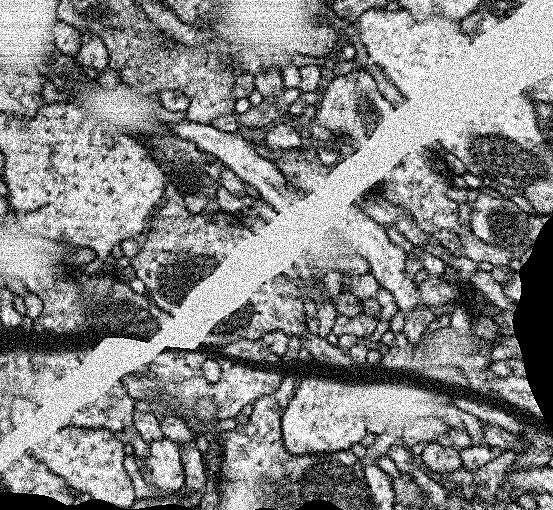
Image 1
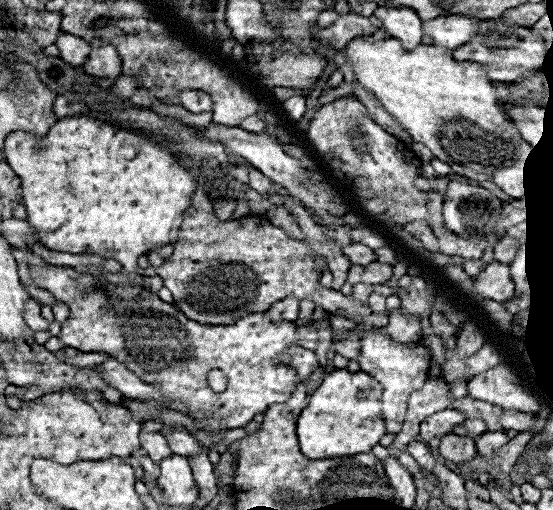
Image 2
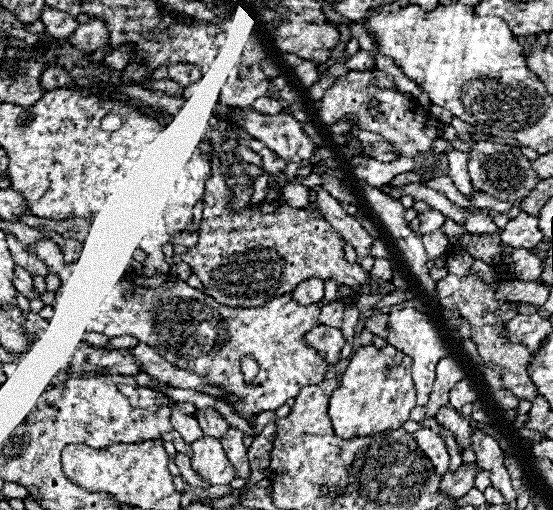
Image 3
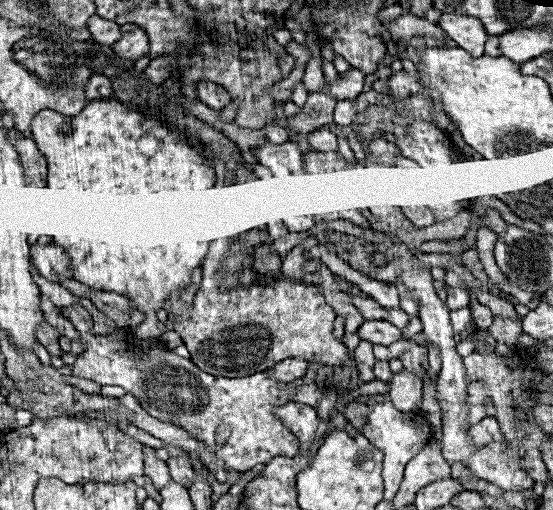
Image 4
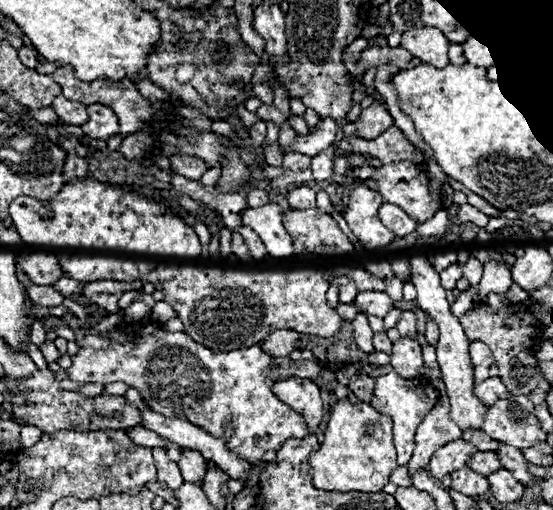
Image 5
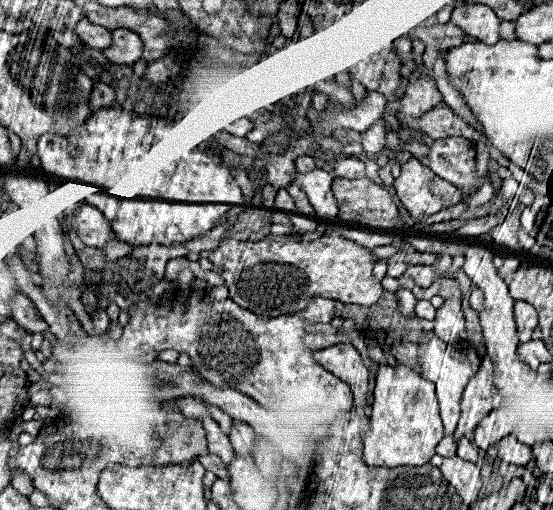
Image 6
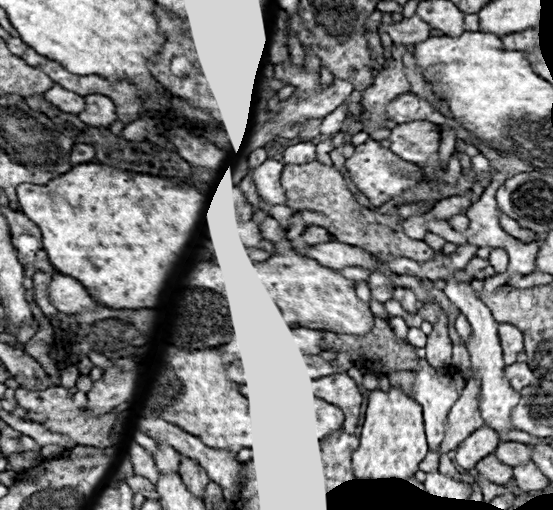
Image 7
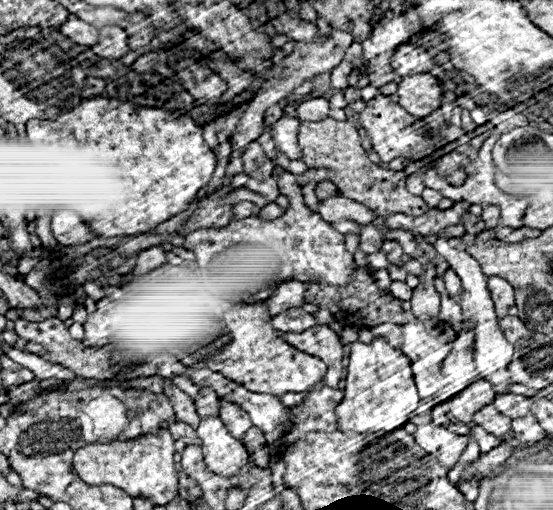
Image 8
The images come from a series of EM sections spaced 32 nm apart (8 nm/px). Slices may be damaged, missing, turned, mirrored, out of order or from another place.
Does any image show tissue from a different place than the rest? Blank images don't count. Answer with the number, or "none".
none

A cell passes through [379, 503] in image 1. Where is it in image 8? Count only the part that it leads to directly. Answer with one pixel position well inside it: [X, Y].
[446, 446]

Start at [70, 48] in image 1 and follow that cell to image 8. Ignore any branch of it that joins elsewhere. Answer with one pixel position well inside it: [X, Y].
[82, 33]

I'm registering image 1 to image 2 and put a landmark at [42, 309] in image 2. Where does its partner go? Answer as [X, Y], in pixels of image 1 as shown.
[15, 301]

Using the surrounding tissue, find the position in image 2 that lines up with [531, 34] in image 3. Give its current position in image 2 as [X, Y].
[510, 81]

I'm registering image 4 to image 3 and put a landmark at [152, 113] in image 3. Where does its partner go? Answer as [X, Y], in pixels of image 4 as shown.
[186, 140]

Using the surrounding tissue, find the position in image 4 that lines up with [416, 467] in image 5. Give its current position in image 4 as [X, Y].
[402, 501]

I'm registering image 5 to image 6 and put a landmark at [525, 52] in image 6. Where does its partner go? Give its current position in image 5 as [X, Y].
[476, 74]

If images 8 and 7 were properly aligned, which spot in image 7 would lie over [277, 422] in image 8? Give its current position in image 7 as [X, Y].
[234, 478]

